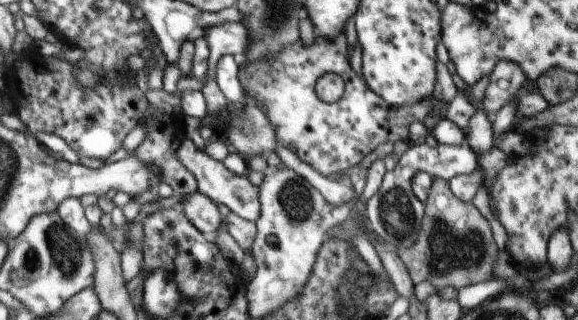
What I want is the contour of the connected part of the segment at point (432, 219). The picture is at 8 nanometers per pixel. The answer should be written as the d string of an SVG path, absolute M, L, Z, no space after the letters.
M436 178L433 181L429 196L424 202L423 220L419 230L418 241L407 254L413 258L413 269L410 275L415 285L428 280L436 287L436 290L447 288L447 286L453 286L459 290L494 278L494 264L500 250L493 239L491 225L472 202L466 203L457 198L446 180Z

